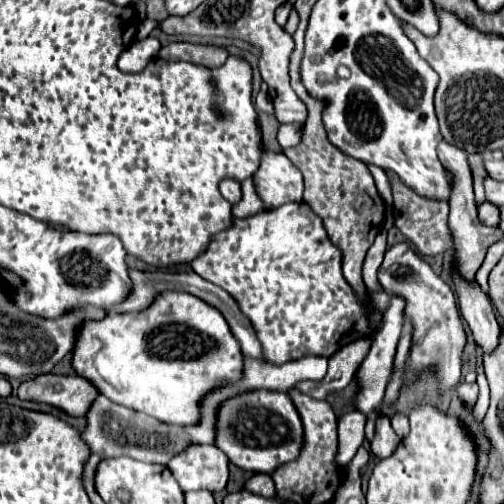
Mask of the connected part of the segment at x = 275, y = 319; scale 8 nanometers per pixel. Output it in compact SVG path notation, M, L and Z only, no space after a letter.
M288 203L288 205L282 205L280 209L270 211L270 213L258 213L258 215L246 217L246 219L236 219L234 217L232 225L228 229L212 235L212 241L208 243L208 249L200 257L194 257L190 267L200 277L204 277L210 283L222 287L224 291L228 291L234 297L234 301L240 305L240 311L244 311L244 317L248 317L250 323L252 323L252 329L254 329L254 333L256 333L256 337L258 337L258 341L262 345L264 361L274 363L274 365L282 365L286 361L296 361L296 359L302 359L302 357L308 357L308 355L330 357L330 353L336 353L338 349L342 349L350 341L371 336L373 333L372 325L370 325L372 313L374 311L384 313L384 309L388 309L388 295L384 291L366 293L366 299L358 299L356 297L356 293L352 291L352 287L348 285L348 281L342 275L342 253L340 253L340 249L336 249L336 245L332 245L332 241L328 241L328 233L324 229L320 217L316 217L316 213L312 213L312 209L308 209L308 205L304 205L304 203Z

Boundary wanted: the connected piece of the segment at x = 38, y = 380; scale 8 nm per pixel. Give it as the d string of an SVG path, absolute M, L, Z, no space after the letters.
M40 375L22 381L18 387L18 397L22 401L46 403L72 417L86 415L96 393L96 387L78 375Z

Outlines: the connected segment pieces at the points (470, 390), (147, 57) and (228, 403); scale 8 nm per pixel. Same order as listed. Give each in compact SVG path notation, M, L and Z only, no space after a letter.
M460 383L458 385L458 399L464 403L464 407L474 407L476 401L478 401L478 385L476 383Z
M146 37L140 41L134 41L118 61L118 69L124 73L140 73L148 61L152 61L160 51L160 41L154 37Z
M256 389L226 399L218 407L214 443L236 467L254 473L272 473L276 467L298 457L302 449L302 421L286 393Z

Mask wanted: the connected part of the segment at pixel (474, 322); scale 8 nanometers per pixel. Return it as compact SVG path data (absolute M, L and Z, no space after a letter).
M454 267L450 271L450 279L452 279L456 293L458 293L460 313L466 319L476 345L482 349L484 355L492 353L498 345L498 339L500 339L500 327L494 319L494 311L492 311L488 297L482 293L478 283L470 285L468 281L464 281L454 271Z

